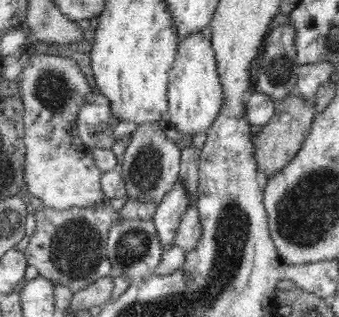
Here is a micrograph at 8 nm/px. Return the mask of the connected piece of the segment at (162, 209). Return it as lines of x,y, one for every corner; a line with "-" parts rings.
179,179
161,199
152,219
156,226
156,233
160,244
162,244
162,249
175,243
176,230
178,229
181,217
189,206
188,188

